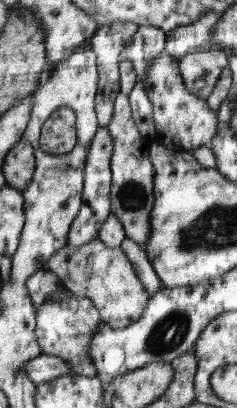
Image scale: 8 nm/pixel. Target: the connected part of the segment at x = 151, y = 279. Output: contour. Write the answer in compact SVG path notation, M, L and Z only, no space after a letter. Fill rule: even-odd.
M125 236L119 247L132 262L137 276L141 279L151 298L157 291L161 290L162 286L151 261L146 255L144 246L138 245L132 238Z

